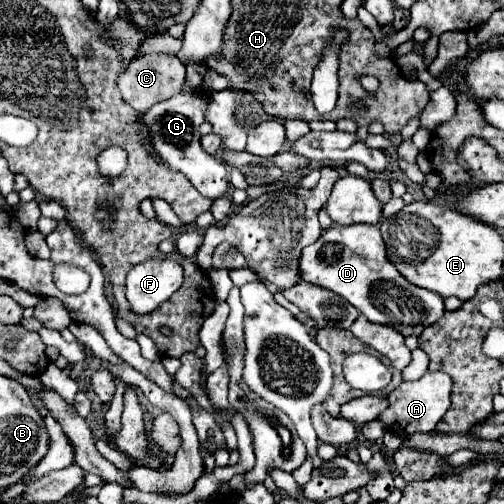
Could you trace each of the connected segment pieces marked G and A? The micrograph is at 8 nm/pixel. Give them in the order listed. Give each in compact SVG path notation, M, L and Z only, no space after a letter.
M176 94L174 98L158 102L152 108L148 108L144 114L140 114L138 122L148 128L150 144L156 150L156 154L162 158L162 162L168 168L182 172L196 186L196 190L202 196L216 200L218 196L226 194L226 190L228 190L228 170L218 156L206 154L200 146L198 126L204 122L202 120L204 102L206 100L198 94Z
M426 372L420 380L402 382L396 390L392 390L388 394L388 408L378 416L378 420L388 430L404 438L412 434L428 434L436 428L436 424L450 408L450 392L452 392L452 378L446 372Z

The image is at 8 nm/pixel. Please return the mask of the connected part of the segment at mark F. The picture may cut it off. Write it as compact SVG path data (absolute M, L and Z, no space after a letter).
M170 258L136 264L126 278L126 298L130 310L146 316L166 302L182 286L182 266Z

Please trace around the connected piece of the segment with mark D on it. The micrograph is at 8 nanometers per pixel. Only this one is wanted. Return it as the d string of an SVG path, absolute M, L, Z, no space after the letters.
M332 224L328 230L322 230L320 238L302 250L298 270L302 282L340 294L370 322L392 326L404 336L418 336L446 312L438 294L410 284L388 262L380 228L374 224Z

